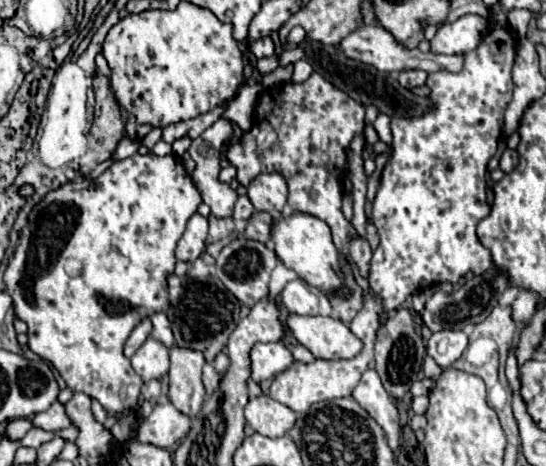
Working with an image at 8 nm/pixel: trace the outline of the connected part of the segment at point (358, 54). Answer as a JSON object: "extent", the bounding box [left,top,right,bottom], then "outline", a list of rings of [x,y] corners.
{"extent":[338,23,462,80],"outline":[[[370,23],[370,25],[360,27],[358,31],[350,33],[346,39],[342,39],[338,45],[340,45],[340,53],[344,57],[374,65],[378,71],[390,73],[395,80],[398,79],[402,69],[422,69],[426,73],[434,73],[440,69],[448,69],[448,71],[460,71],[462,69],[462,55],[436,55],[432,51],[422,53],[418,47],[408,49],[402,43],[398,43],[390,31],[382,29],[379,23]]]}

